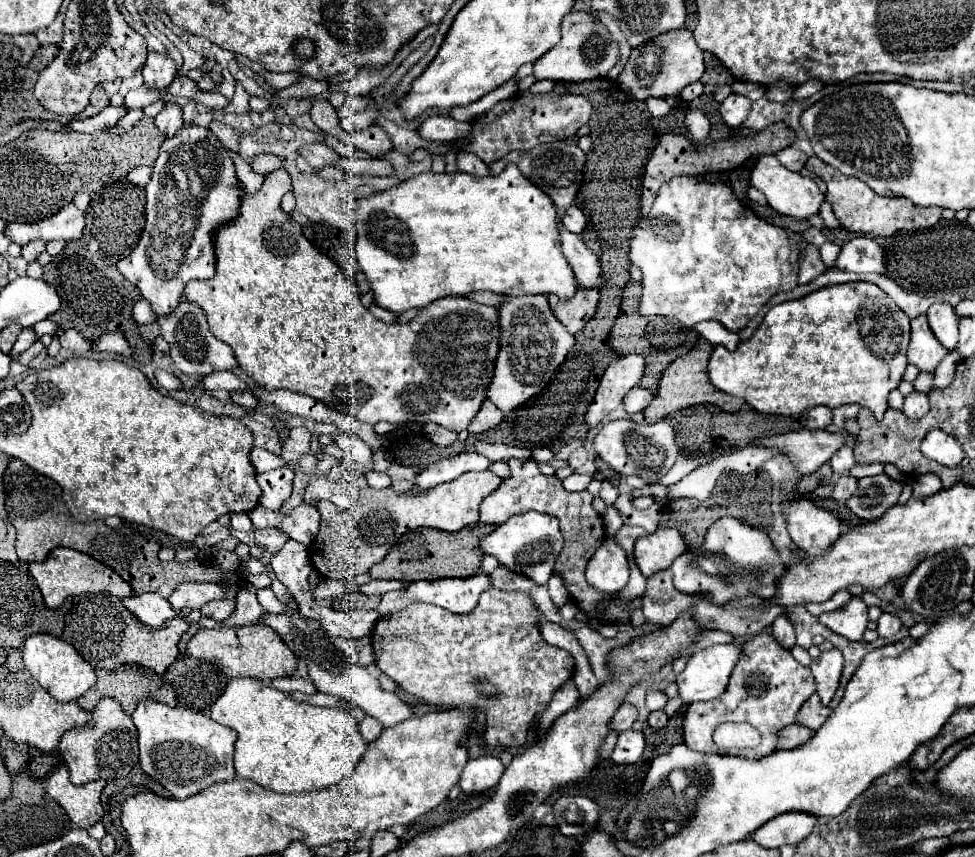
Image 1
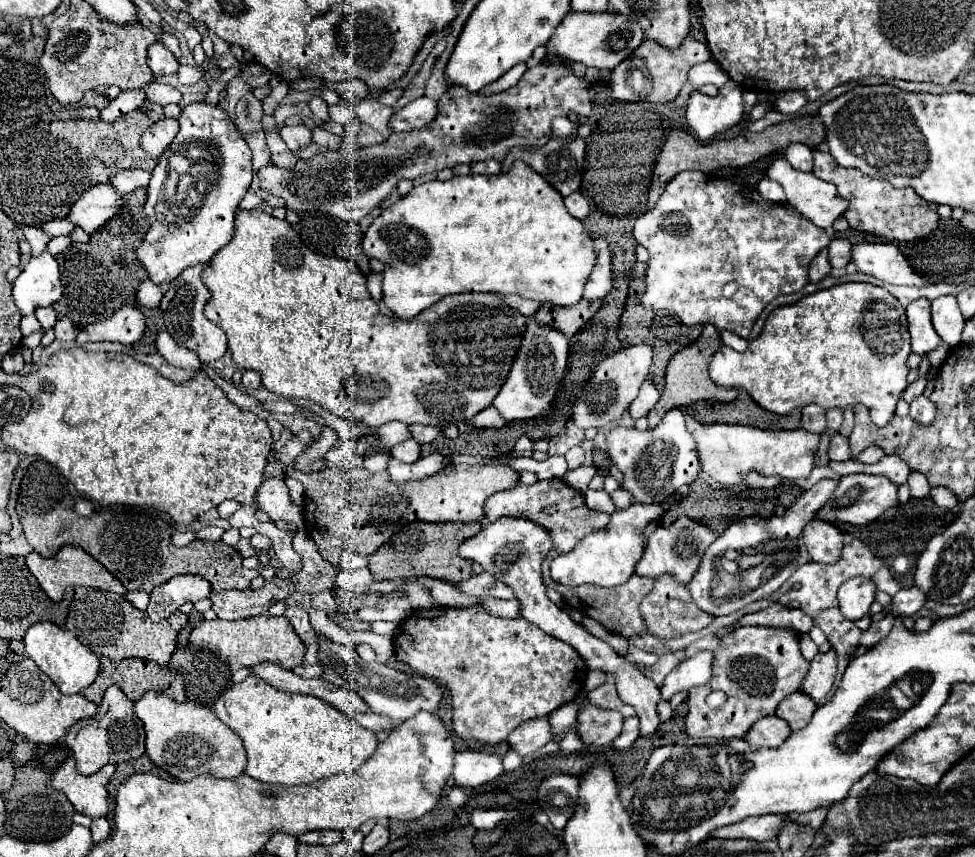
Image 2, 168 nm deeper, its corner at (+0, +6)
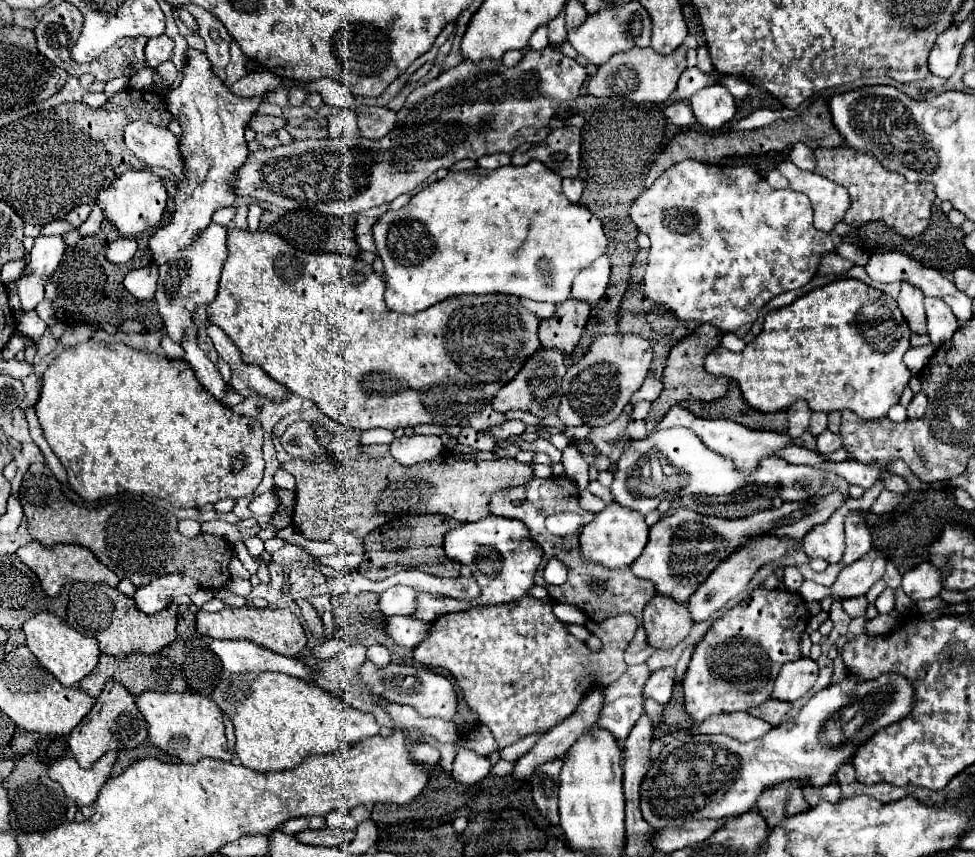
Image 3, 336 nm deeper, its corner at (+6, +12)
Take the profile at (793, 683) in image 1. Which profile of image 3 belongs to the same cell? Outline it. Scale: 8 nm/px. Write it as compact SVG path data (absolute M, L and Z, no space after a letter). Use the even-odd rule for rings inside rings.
M755 588L745 600L713 622L695 646L683 678L685 710L699 724L711 714L739 712L763 704L785 662L801 658L801 636L811 614L801 594Z

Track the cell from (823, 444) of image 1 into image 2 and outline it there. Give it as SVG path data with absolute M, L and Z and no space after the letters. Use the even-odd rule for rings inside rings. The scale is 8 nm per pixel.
M687 418L687 430L695 438L701 470L721 484L737 486L743 482L747 472L755 470L763 476L783 476L787 480L807 478L815 452L819 448L821 434L811 434L807 430L761 430L753 426L729 426L729 424L699 424Z

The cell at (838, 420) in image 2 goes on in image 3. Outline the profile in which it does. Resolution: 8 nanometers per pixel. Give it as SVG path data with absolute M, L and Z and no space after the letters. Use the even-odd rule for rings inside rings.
M813 412L811 422L809 422L809 432L813 432L813 436L819 436L825 430L827 430L827 414L825 412Z

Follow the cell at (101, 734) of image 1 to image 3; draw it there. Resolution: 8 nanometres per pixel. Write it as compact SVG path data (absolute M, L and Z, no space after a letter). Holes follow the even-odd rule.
M107 682L103 692L99 694L93 710L73 728L69 734L69 748L73 750L77 762L81 768L89 768L99 760L107 750L123 750L123 748L135 748L145 742L147 728L145 718L135 706L133 694L119 684L119 682Z

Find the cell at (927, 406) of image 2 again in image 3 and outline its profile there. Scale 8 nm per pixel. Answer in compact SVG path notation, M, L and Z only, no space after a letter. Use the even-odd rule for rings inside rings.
M923 392L915 394L915 398L911 400L911 404L909 404L909 408L907 408L907 412L909 412L909 418L911 418L911 420L915 420L915 418L921 418L921 416L925 414L925 408L927 408L927 404L929 404L929 400L927 400L927 396L925 396Z

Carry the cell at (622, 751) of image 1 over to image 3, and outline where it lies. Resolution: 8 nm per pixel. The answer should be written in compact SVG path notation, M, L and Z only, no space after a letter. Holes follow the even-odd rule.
M623 696L615 702L605 704L599 716L601 728L607 728L617 740L625 740L633 724L643 716L643 704L643 696Z

